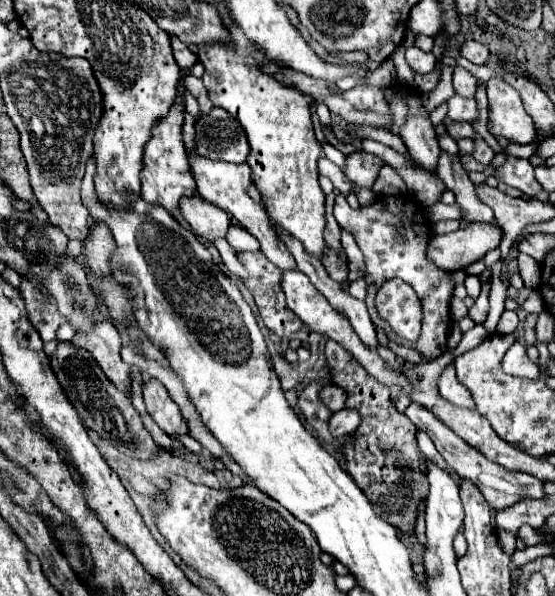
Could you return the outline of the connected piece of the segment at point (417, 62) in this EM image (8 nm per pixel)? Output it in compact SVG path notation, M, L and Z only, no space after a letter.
M410 47L406 49L406 63L412 67L414 73L430 73L436 65L436 57L434 53L426 53L418 47Z

